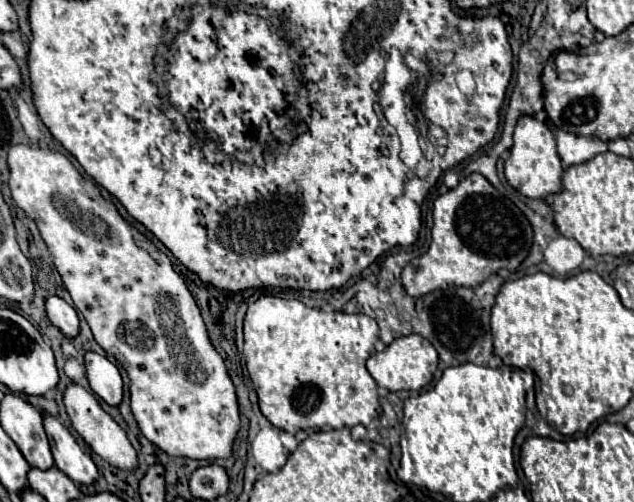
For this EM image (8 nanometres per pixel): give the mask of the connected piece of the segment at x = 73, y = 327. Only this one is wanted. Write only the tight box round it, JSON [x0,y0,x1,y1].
[45,295,79,337]

